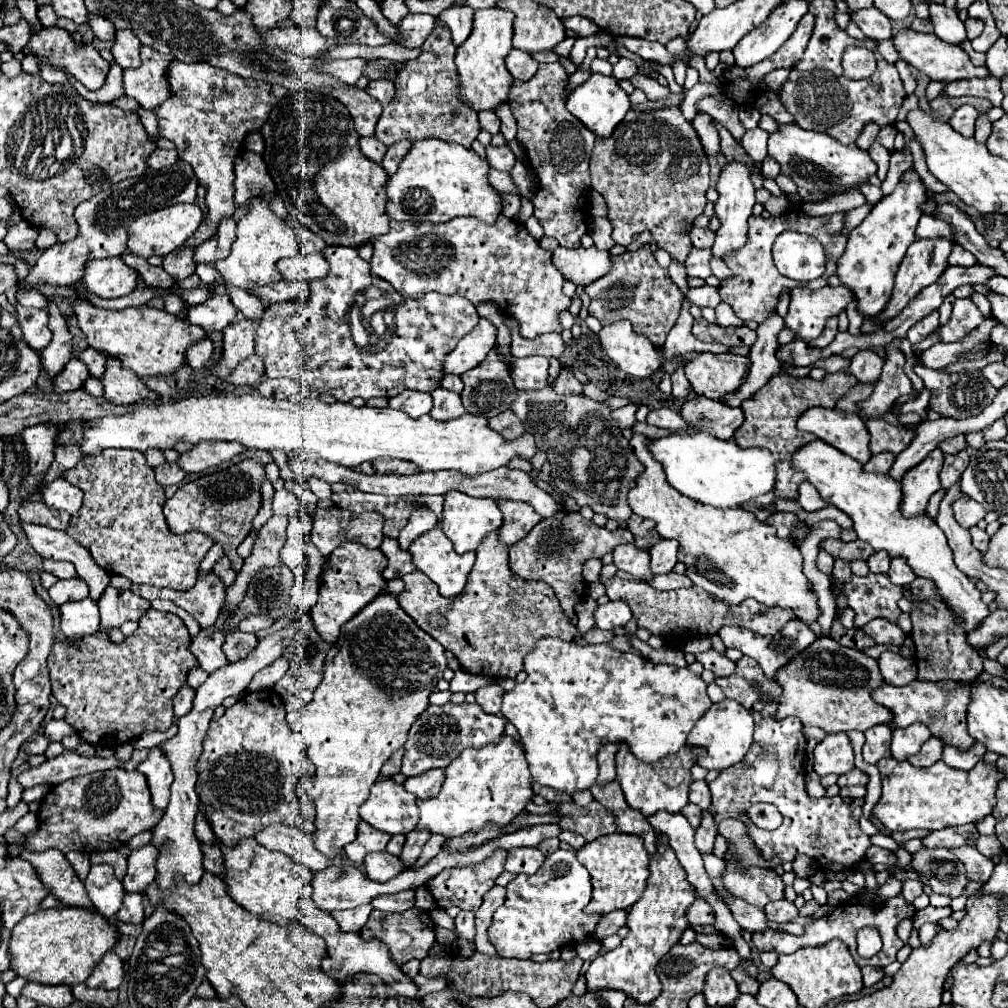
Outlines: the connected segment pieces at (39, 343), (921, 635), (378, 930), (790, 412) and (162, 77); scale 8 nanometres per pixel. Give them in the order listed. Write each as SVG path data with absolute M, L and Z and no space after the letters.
M15 285L9 288L5 295L8 301L18 310L18 322L20 322L24 340L28 342L28 346L32 346L32 350L40 352L52 340L52 332L48 328L48 314L46 314L46 310L36 310L36 308L28 310L28 308L20 306L16 300L17 290L18 286Z
M916 578L910 586L908 586L910 594L912 594L912 602L928 602L934 606L934 614L924 614L918 606L914 606L910 610L910 618L912 618L912 632L910 638L914 642L914 648L918 652L916 656L916 666L918 666L918 680L926 680L926 682L940 682L940 680L954 680L960 684L972 684L976 682L978 674L982 672L982 656L978 650L974 650L962 630L958 630L954 626L954 616L950 614L948 606L934 598L936 590L932 586L932 582L928 582L926 578Z
M372 910L366 926L360 930L360 936L362 936L362 940L374 940L374 938L382 940L390 950L390 958L398 966L402 966L412 958L422 960L428 956L428 950L434 944L434 926L428 920L428 912L422 912L422 910L406 910L402 914Z
M784 372L772 376L766 386L762 386L750 400L742 402L742 410L744 410L744 424L736 430L734 440L738 446L742 448L766 448L770 450L770 454L776 460L776 482L774 482L774 494L776 498L790 498L796 500L798 498L798 486L790 486L792 478L794 478L794 470L792 470L792 456L798 448L802 448L804 444L812 442L814 438L810 434L802 434L796 428L796 420L804 414L804 410L814 408L814 406L822 406L822 408L834 408L834 404L852 388L856 386L856 378L844 372L836 372L836 374L826 374L824 380L812 380L812 378L792 378L786 376Z
M142 46L140 56L142 56L140 68L124 70L124 92L126 96L138 100L142 108L154 110L172 96L166 70L174 58L162 56L150 46Z

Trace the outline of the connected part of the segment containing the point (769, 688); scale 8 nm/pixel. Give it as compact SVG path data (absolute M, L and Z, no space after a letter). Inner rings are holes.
M742 656L736 662L734 674L726 678L716 678L716 684L722 688L726 698L732 698L740 702L756 722L754 730L754 742L750 746L750 752L746 758L726 770L720 772L720 776L710 782L712 790L712 810L714 820L720 822L722 818L736 818L746 824L746 830L750 834L750 840L754 842L758 854L762 852L762 858L770 862L770 868L782 866L784 862L794 862L796 856L804 854L812 860L826 858L828 862L844 864L844 868L852 868L864 862L866 850L872 846L870 838L860 830L858 820L854 820L850 804L852 798L810 798L806 794L806 782L804 782L804 758L806 758L806 736L802 734L802 722L798 718L784 718L774 720L774 702L766 702L752 686L750 682L758 682L762 690L774 698L780 696L780 686L772 680L768 680L762 674L762 668L754 662L750 656ZM756 802L768 802L774 804L780 814L784 816L784 822L780 828L768 832L754 826L746 810Z

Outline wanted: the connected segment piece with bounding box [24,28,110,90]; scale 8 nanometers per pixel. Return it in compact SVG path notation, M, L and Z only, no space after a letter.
M50 28L50 30L42 30L42 32L34 34L34 36L30 38L28 46L24 48L24 52L26 52L26 50L30 50L30 52L32 52L34 56L38 56L40 60L50 60L52 66L70 72L70 74L72 74L78 82L82 82L88 90L98 90L98 88L104 84L104 80L106 80L106 76L108 76L108 70L110 70L110 64L98 54L98 50L94 50L92 46L86 46L86 44L82 44L80 48L76 48L72 36L70 36L66 30L62 30L62 28Z

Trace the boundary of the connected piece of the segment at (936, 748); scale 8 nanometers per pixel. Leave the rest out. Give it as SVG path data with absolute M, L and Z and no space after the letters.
M930 738L922 748L920 748L920 752L918 754L914 754L914 756L910 756L908 758L908 762L912 764L912 766L930 766L930 764L934 764L934 762L938 762L940 758L942 758L942 746L944 746L944 742L940 740L940 738Z

